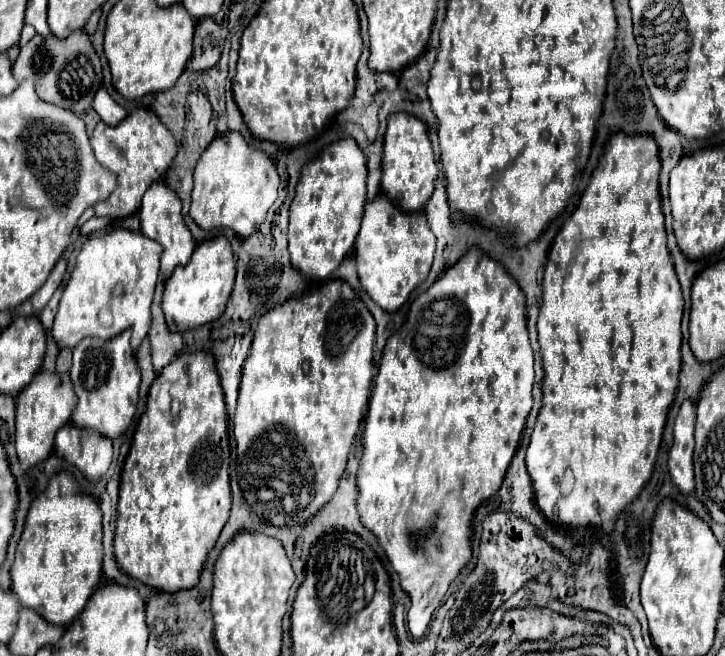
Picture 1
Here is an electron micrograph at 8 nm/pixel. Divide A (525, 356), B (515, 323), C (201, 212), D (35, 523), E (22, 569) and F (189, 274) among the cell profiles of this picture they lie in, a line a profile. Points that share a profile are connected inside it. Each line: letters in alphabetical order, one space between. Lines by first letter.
A B
C
D E
F

